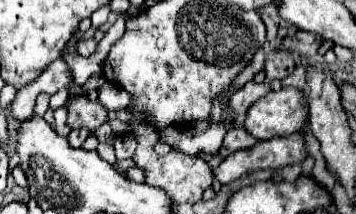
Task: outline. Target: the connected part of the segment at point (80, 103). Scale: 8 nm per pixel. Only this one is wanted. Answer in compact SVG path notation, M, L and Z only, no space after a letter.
M84 95L72 97L74 101L68 105L68 119L66 125L70 129L88 129L94 131L102 123L106 123L108 113L106 107L102 107L96 99L88 99Z

